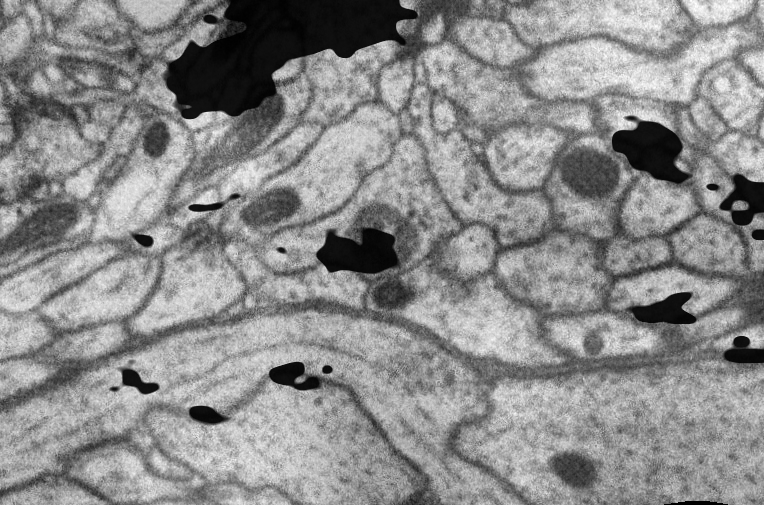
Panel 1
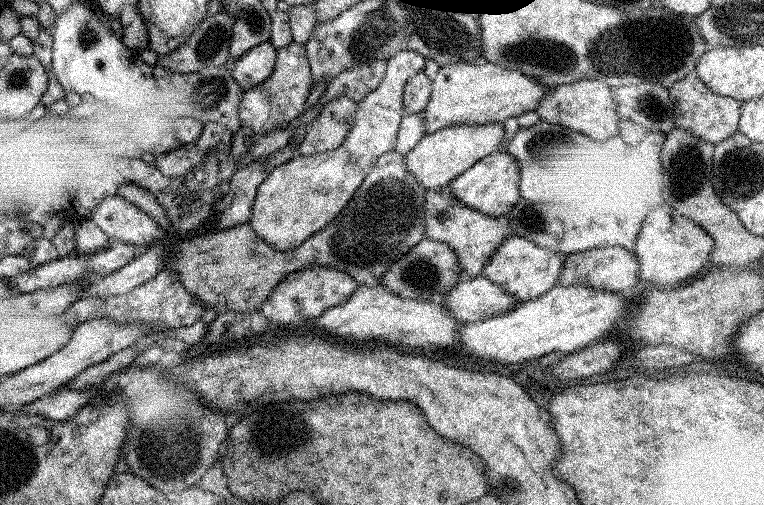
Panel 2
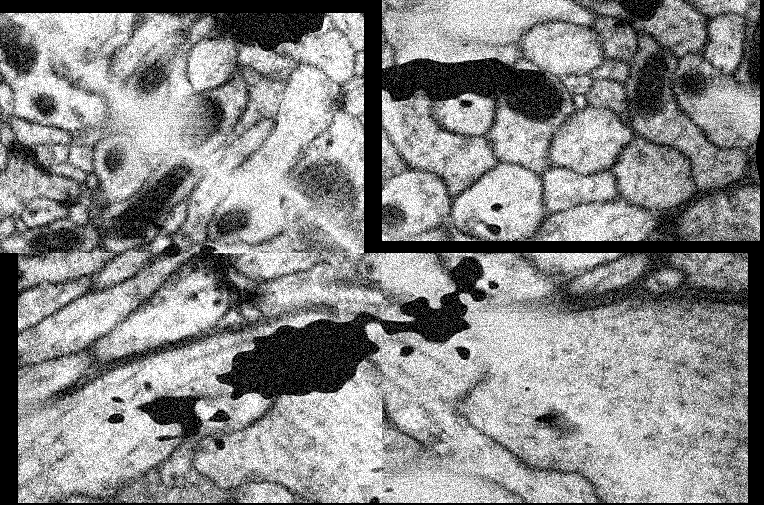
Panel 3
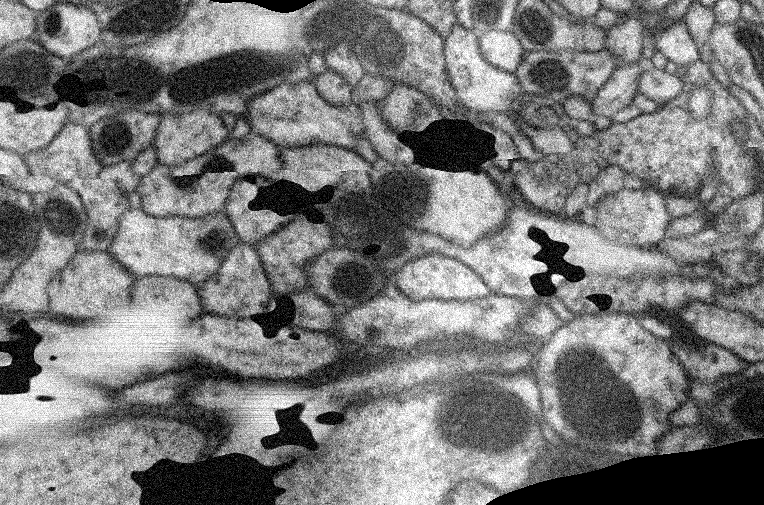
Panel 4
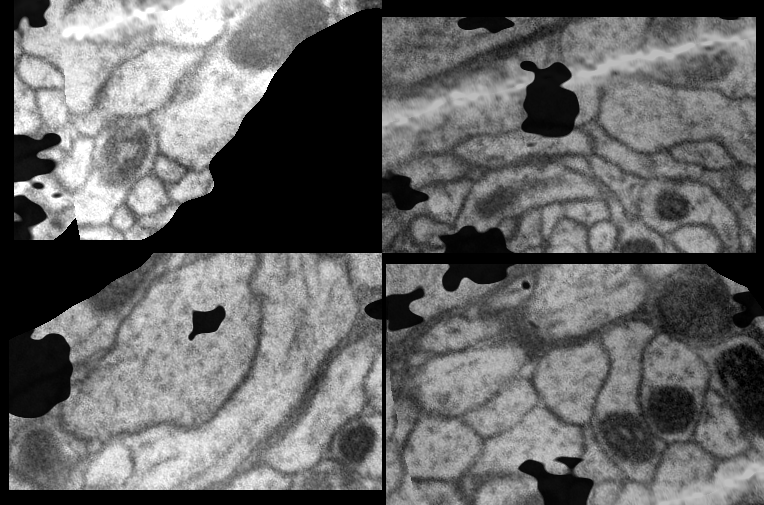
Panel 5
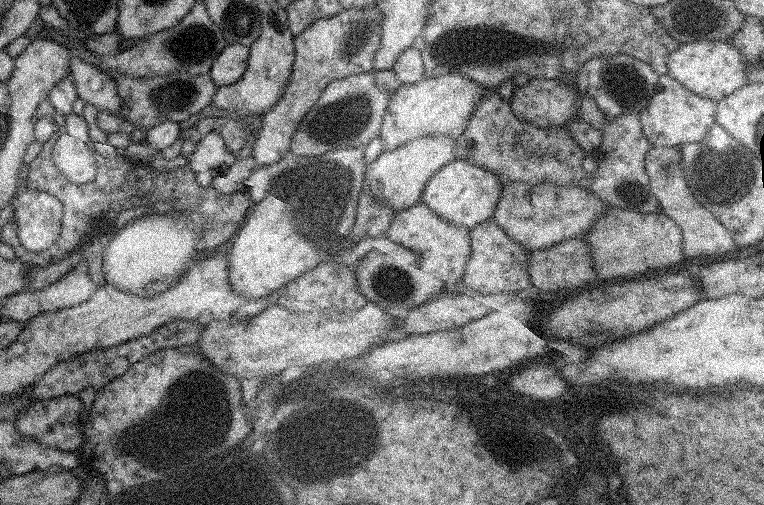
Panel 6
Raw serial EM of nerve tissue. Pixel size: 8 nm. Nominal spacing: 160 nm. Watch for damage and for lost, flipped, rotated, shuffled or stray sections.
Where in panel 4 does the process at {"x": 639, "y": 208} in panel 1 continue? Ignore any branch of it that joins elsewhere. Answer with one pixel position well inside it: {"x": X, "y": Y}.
{"x": 193, "y": 249}

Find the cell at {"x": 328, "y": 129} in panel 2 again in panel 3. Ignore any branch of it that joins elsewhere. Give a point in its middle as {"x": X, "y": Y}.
{"x": 236, "y": 154}

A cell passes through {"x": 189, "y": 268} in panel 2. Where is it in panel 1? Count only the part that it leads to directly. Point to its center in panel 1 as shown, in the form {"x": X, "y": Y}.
{"x": 398, "y": 217}

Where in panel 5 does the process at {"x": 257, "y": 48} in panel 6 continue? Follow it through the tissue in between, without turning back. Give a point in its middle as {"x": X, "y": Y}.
{"x": 667, "y": 203}

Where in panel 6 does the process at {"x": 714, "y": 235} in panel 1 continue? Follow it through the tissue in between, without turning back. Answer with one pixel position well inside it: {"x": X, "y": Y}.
{"x": 626, "y": 244}

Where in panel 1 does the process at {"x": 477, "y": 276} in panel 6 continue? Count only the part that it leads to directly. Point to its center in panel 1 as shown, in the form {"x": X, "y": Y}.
{"x": 562, "y": 275}

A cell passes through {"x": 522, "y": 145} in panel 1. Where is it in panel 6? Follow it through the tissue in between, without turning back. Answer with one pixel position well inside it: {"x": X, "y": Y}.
{"x": 466, "y": 195}

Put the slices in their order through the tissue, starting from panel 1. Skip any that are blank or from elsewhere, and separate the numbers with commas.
1, 3, 5, 2, 4, 6

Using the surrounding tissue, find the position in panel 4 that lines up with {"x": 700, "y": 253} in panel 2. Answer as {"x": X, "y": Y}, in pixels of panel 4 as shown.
{"x": 52, "y": 298}

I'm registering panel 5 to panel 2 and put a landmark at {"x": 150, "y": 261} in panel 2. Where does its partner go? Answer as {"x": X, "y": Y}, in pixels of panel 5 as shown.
{"x": 487, "y": 148}

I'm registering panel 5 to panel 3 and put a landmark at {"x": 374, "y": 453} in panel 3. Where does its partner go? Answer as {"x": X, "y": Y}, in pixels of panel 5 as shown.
{"x": 176, "y": 310}

